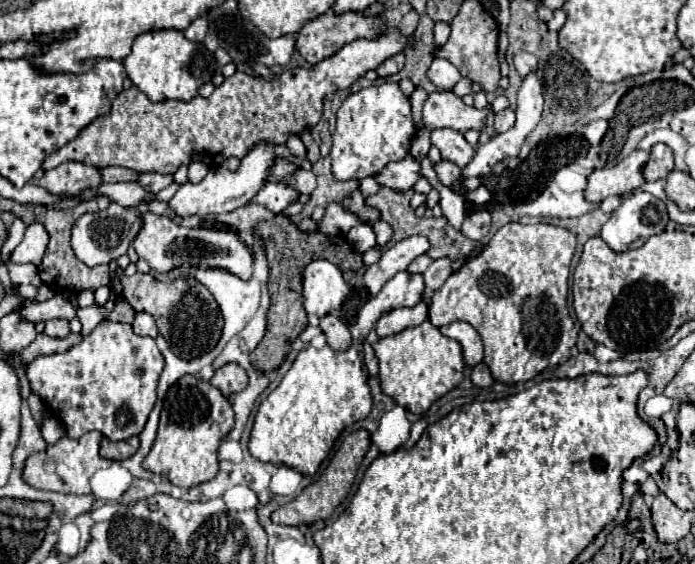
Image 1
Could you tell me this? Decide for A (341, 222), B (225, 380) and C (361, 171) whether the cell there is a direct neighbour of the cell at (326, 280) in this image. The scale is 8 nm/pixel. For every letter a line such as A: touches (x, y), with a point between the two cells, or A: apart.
A: apart
B: apart
C: apart

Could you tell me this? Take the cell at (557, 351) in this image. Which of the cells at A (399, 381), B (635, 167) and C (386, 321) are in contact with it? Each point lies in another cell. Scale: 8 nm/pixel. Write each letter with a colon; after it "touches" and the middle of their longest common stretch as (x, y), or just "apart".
A: touches (432, 323)
B: apart
C: touches (427, 311)

